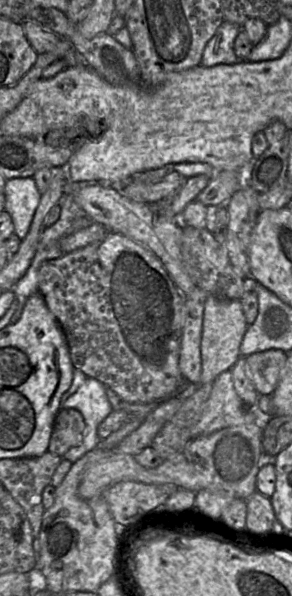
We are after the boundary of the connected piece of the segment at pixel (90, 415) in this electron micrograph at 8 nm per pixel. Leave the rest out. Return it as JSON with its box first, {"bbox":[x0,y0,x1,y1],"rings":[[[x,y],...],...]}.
{"bbox":[62,377,113,463],"rings":[[[88,377],[78,390],[65,401],[62,408],[78,410],[85,421],[82,443],[68,450],[62,457],[74,463],[86,453],[97,448],[98,443],[103,440],[98,436],[98,426],[113,411],[113,407],[106,394],[106,385]]]}

